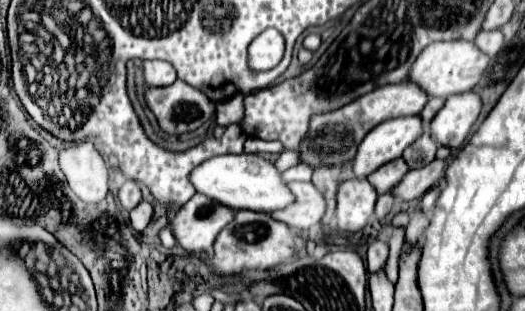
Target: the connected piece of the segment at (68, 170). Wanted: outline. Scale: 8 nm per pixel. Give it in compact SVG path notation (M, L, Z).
M71 143L59 151L59 165L69 187L85 203L101 203L107 197L107 167L93 143Z

